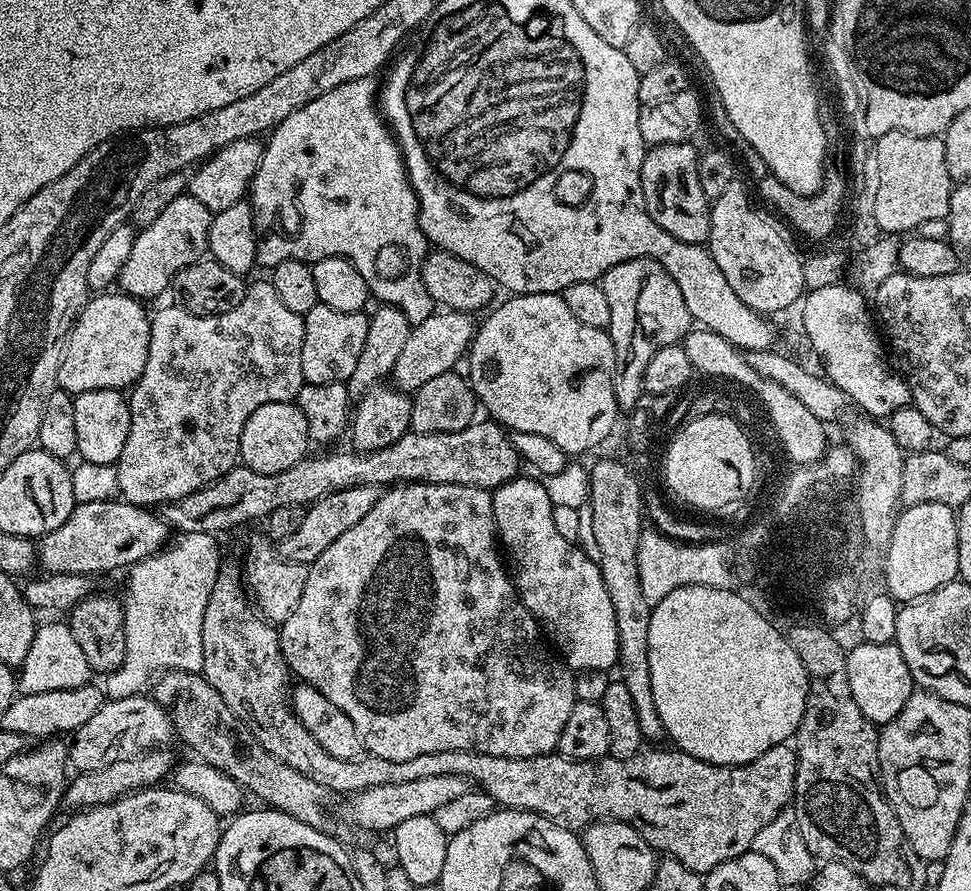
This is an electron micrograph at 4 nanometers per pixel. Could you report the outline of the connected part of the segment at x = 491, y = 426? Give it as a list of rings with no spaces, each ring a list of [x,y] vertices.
[[[491,418],[477,419],[466,426],[466,430],[446,434],[422,434],[409,430],[405,436],[398,438],[398,442],[390,442],[390,446],[384,446],[382,450],[347,451],[316,456],[313,460],[305,458],[290,466],[290,470],[282,470],[278,474],[258,474],[258,470],[237,466],[222,474],[222,478],[218,478],[210,486],[163,505],[163,518],[169,529],[180,534],[221,534],[220,532],[228,532],[239,524],[248,524],[251,520],[263,521],[274,510],[278,510],[278,506],[304,508],[323,496],[350,487],[418,483],[465,484],[495,490],[498,486],[515,480],[522,468],[522,461],[512,444],[511,435]]]

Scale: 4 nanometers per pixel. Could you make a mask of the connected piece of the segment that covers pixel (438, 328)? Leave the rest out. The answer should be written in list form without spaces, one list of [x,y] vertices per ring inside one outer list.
[[[433,311],[432,316],[426,318],[426,322],[415,325],[410,338],[406,338],[406,350],[402,350],[398,362],[394,362],[391,383],[401,392],[411,394],[426,386],[430,378],[438,378],[438,374],[451,372],[458,358],[466,355],[468,349],[472,347],[474,335],[472,320],[473,317],[466,312]]]

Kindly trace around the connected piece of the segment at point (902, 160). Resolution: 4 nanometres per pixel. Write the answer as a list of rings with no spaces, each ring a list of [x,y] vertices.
[[[894,130],[875,137],[878,154],[879,189],[875,195],[874,217],[884,234],[915,233],[922,222],[947,217],[954,181],[946,170],[946,150],[940,136],[919,136]]]

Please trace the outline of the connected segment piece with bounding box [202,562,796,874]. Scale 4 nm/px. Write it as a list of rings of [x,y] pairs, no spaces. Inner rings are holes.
[[[228,562],[221,563],[220,573],[214,582],[214,590],[210,590],[210,602],[206,602],[206,614],[202,614],[202,658],[204,659],[202,675],[208,679],[210,686],[214,686],[214,690],[218,690],[222,702],[226,702],[226,706],[230,706],[230,710],[234,710],[234,714],[244,723],[246,730],[250,730],[250,734],[254,734],[254,738],[258,738],[262,750],[274,754],[274,758],[278,758],[278,762],[286,762],[286,766],[298,770],[298,774],[306,774],[306,778],[318,782],[318,786],[326,786],[334,794],[340,794],[340,792],[355,794],[370,790],[370,786],[390,786],[398,782],[415,782],[417,778],[434,778],[438,774],[454,775],[468,781],[469,785],[475,786],[479,791],[490,794],[493,805],[501,808],[517,808],[527,812],[537,812],[539,816],[545,816],[546,819],[553,820],[555,824],[563,824],[564,827],[573,830],[583,830],[589,824],[597,824],[600,820],[626,822],[630,826],[634,826],[634,830],[638,830],[638,834],[642,834],[642,838],[646,838],[646,842],[650,847],[655,848],[657,853],[682,862],[682,866],[701,874],[707,874],[710,870],[714,870],[714,866],[718,866],[722,862],[730,862],[730,858],[738,858],[743,852],[749,851],[758,830],[762,830],[762,826],[774,822],[774,818],[778,818],[781,812],[785,811],[794,800],[796,791],[796,749],[788,742],[766,750],[766,754],[758,754],[758,758],[754,758],[748,764],[711,764],[679,750],[671,750],[672,752],[642,750],[634,758],[614,758],[607,755],[600,760],[571,760],[559,754],[511,760],[510,758],[498,758],[494,754],[482,754],[470,750],[438,750],[434,754],[418,754],[418,758],[406,758],[402,762],[390,762],[390,758],[378,758],[371,754],[365,754],[353,760],[334,758],[334,754],[326,754],[326,750],[322,750],[322,742],[318,742],[318,738],[314,738],[314,734],[310,734],[310,730],[306,730],[306,726],[302,726],[302,722],[294,714],[290,703],[290,684],[287,684],[287,680],[290,680],[290,673],[287,664],[284,663],[284,655],[280,649],[280,633],[254,607],[245,581],[242,579],[241,569],[237,565],[235,568],[234,565],[228,564]]]

